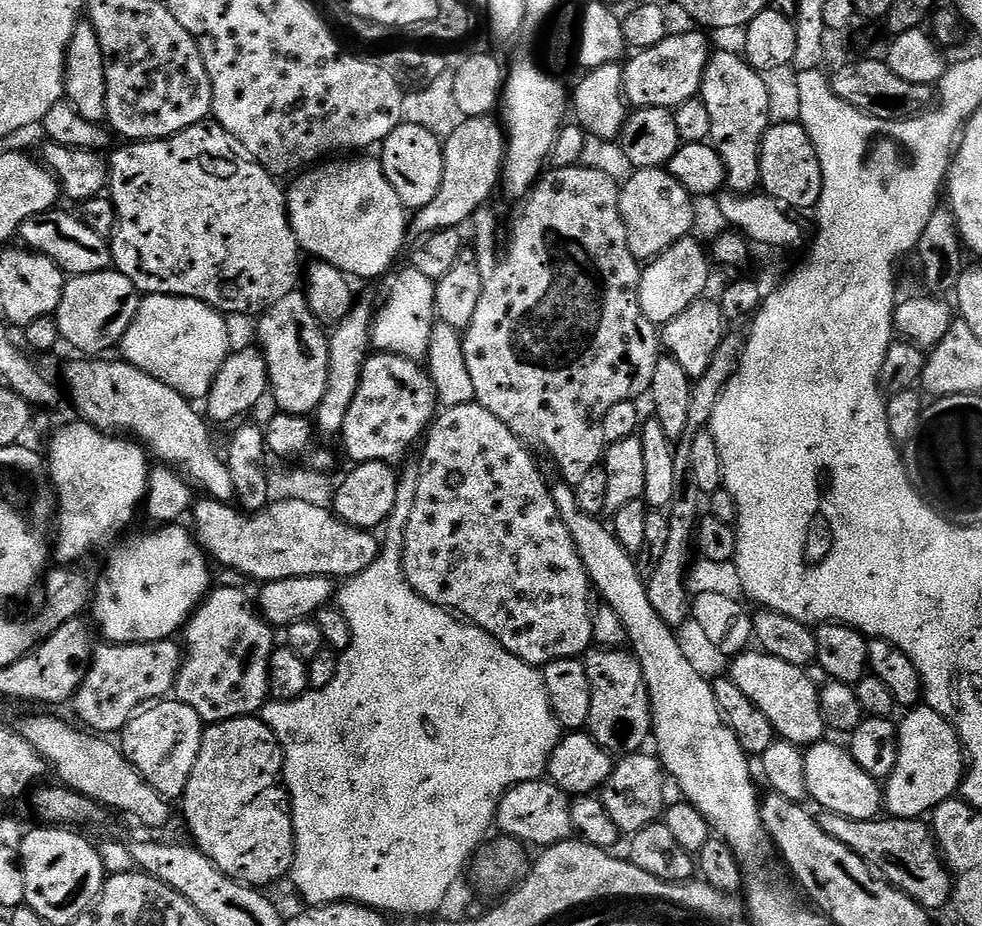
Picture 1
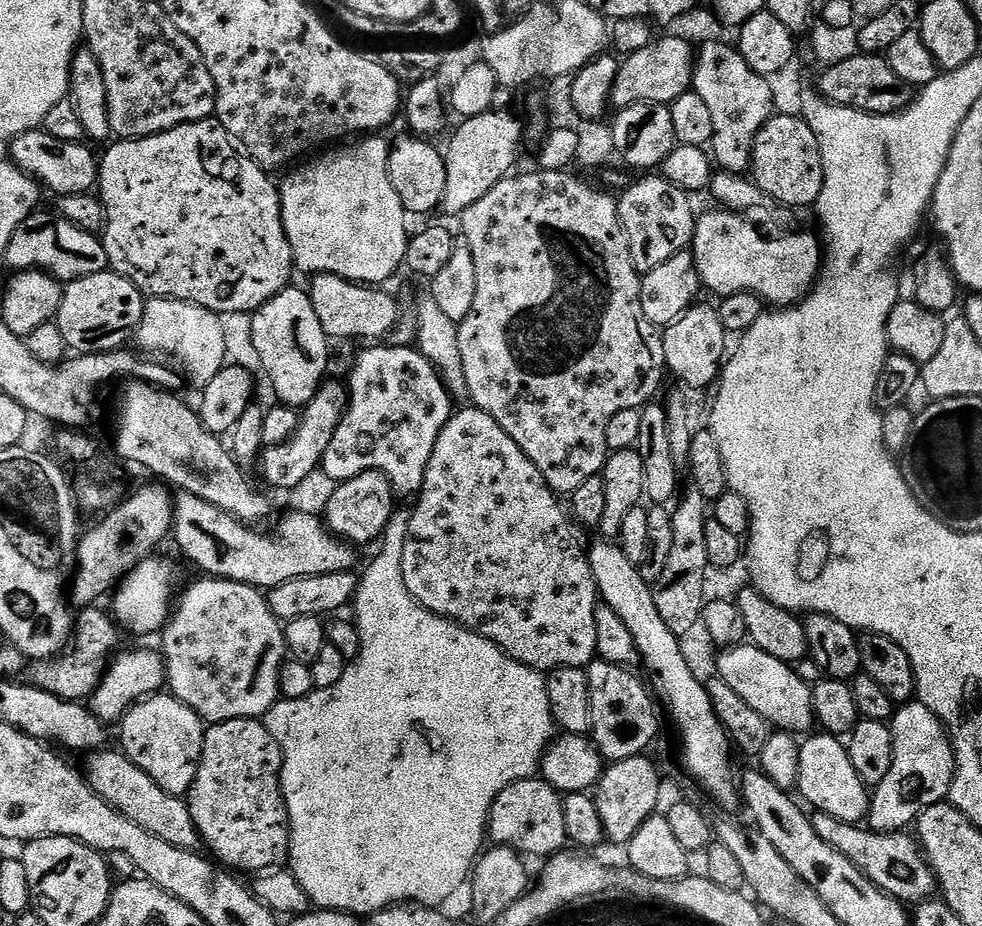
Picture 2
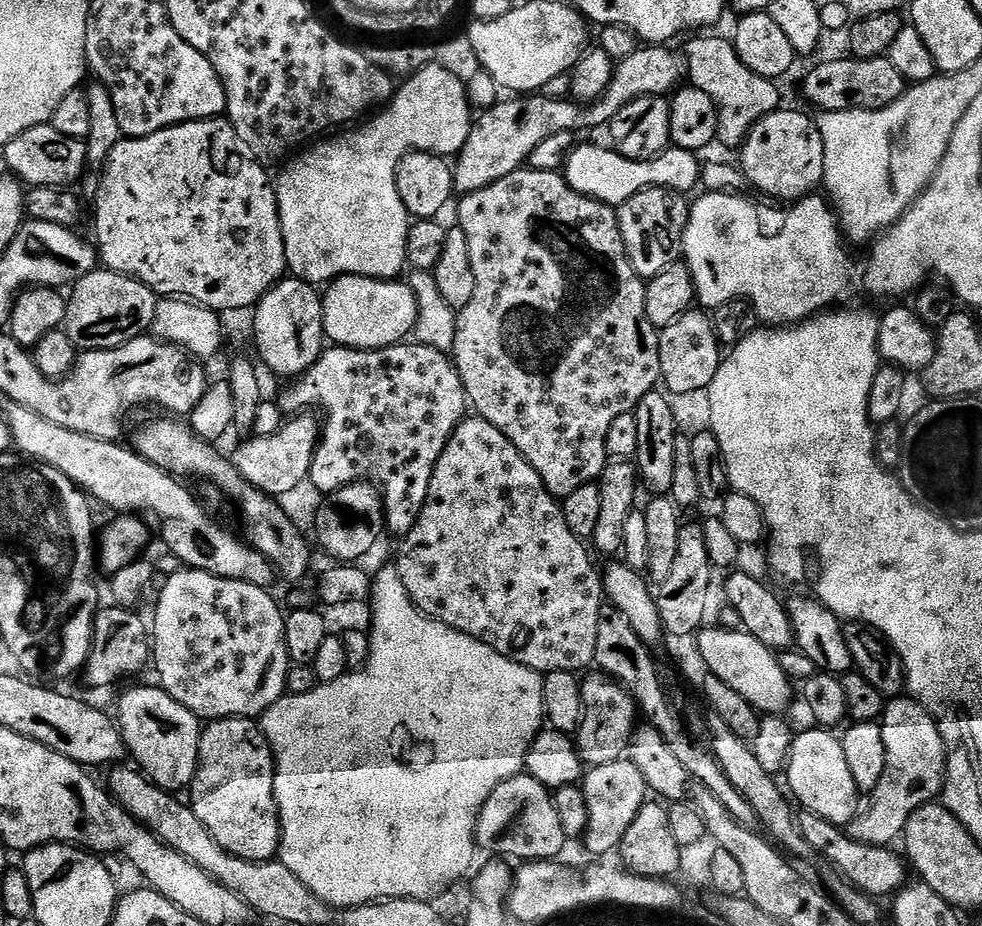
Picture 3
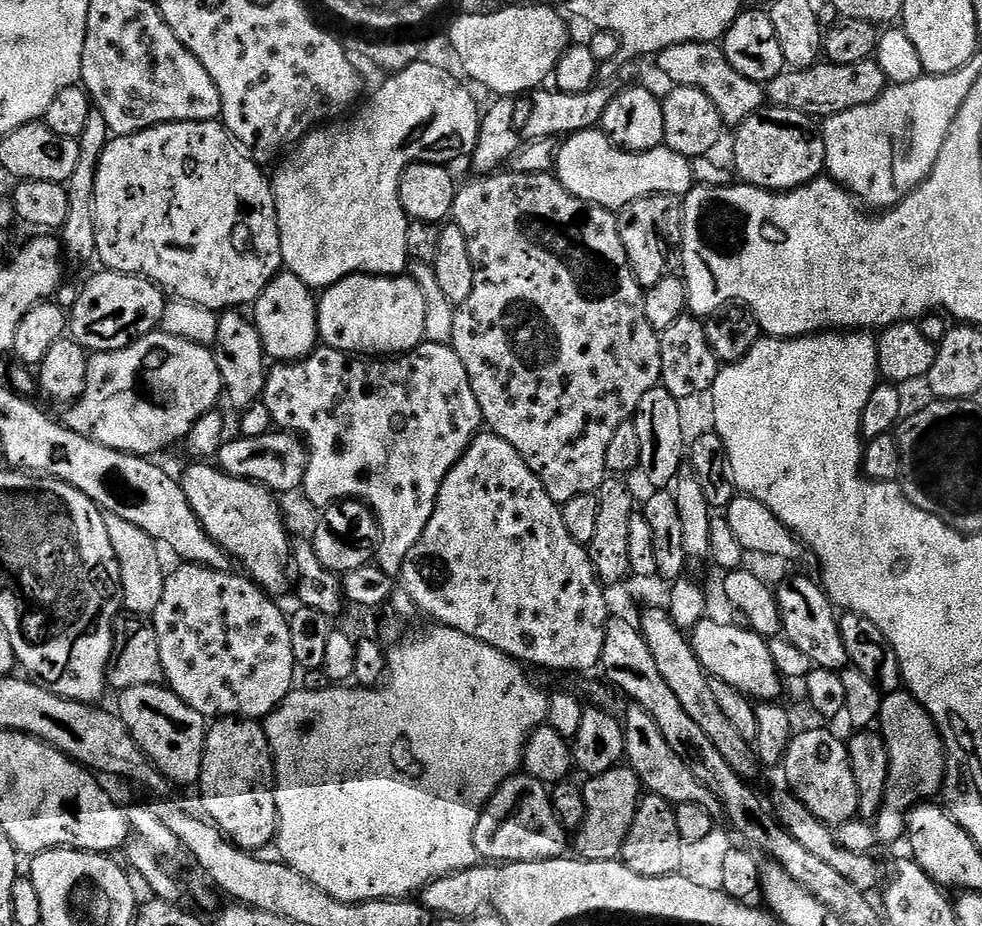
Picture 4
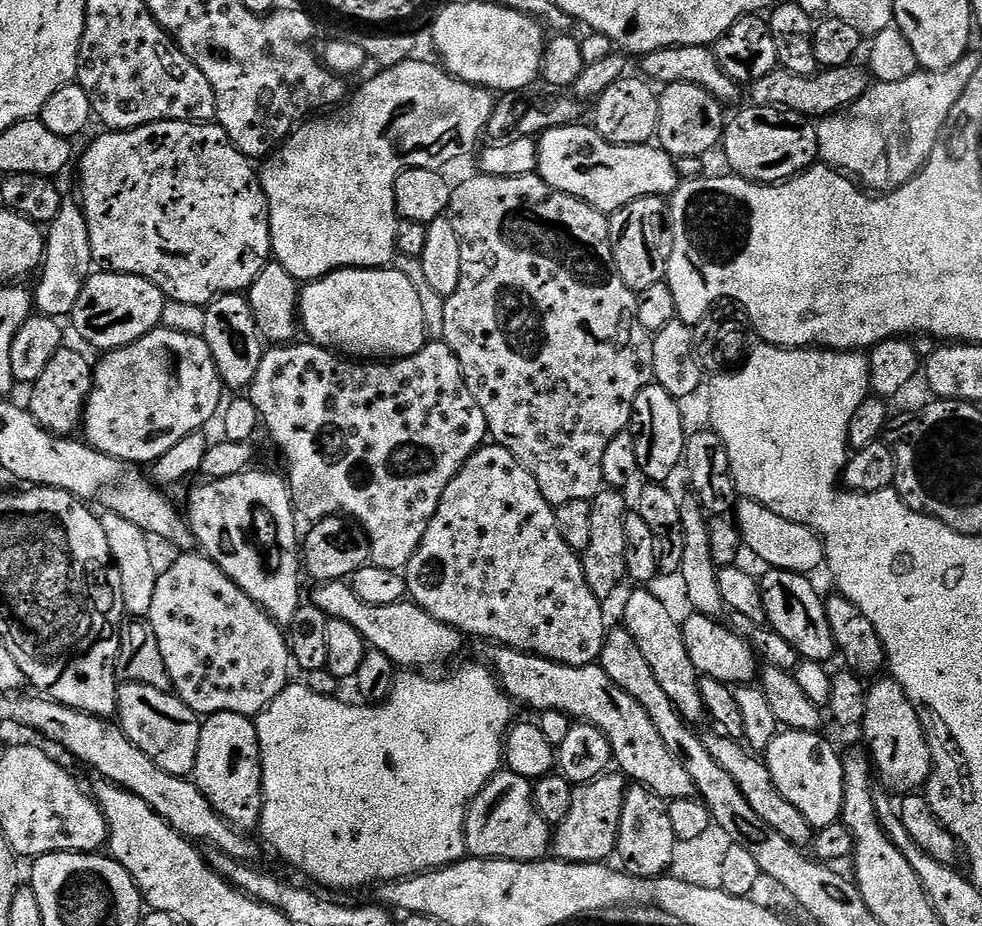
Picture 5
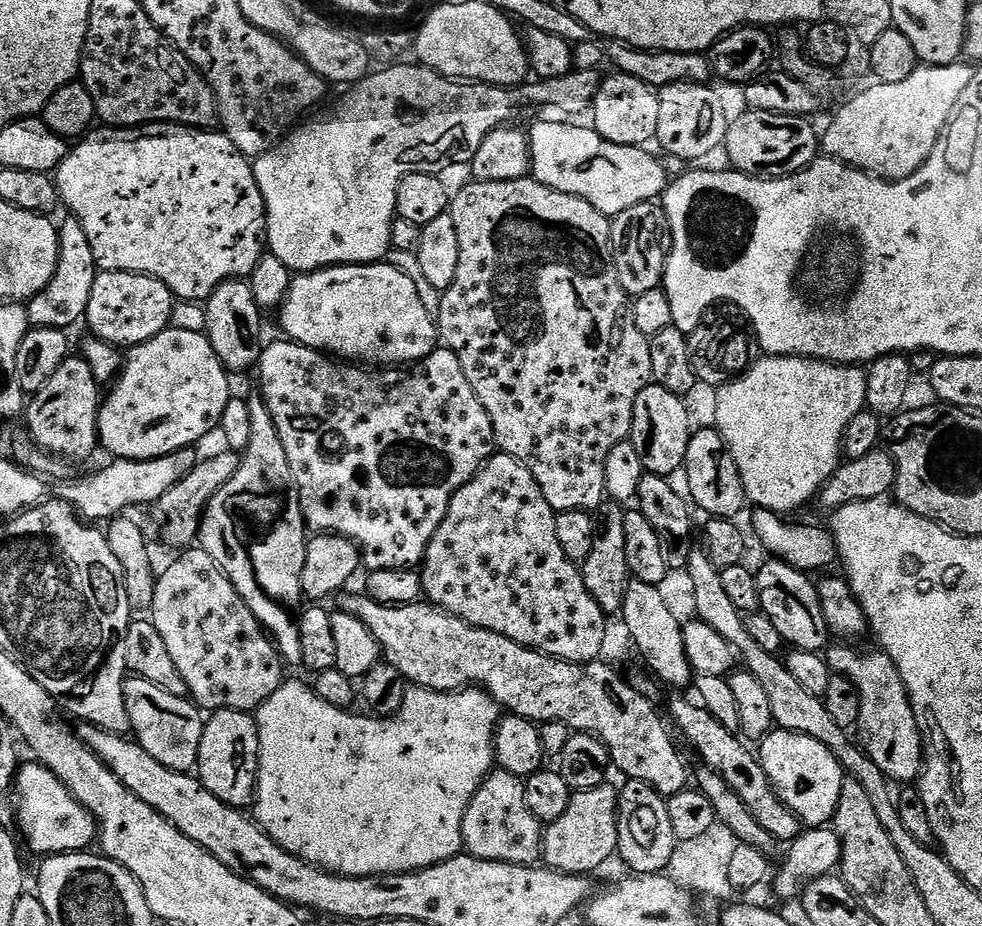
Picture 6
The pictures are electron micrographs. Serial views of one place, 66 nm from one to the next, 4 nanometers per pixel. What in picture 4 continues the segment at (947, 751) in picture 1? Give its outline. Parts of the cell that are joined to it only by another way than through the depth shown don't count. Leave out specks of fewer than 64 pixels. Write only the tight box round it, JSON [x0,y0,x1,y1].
[834,690,946,852]

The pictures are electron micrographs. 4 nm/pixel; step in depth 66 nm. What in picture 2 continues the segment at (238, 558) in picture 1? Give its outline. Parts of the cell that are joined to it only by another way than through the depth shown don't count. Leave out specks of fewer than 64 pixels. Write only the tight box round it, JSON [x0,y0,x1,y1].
[174,492,357,590]

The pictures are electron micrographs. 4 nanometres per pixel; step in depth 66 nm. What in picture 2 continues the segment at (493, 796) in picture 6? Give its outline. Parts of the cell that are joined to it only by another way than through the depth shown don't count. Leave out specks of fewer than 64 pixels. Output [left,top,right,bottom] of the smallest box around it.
[487,778,569,858]

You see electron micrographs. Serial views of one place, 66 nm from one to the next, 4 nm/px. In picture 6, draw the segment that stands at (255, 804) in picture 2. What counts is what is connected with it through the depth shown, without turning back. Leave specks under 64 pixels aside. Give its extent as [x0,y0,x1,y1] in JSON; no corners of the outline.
[195,710,260,809]

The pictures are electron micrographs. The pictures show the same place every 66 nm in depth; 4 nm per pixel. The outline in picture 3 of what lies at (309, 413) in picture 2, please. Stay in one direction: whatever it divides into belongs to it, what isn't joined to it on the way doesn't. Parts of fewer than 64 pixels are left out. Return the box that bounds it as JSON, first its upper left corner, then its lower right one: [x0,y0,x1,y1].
[231,414,322,498]

